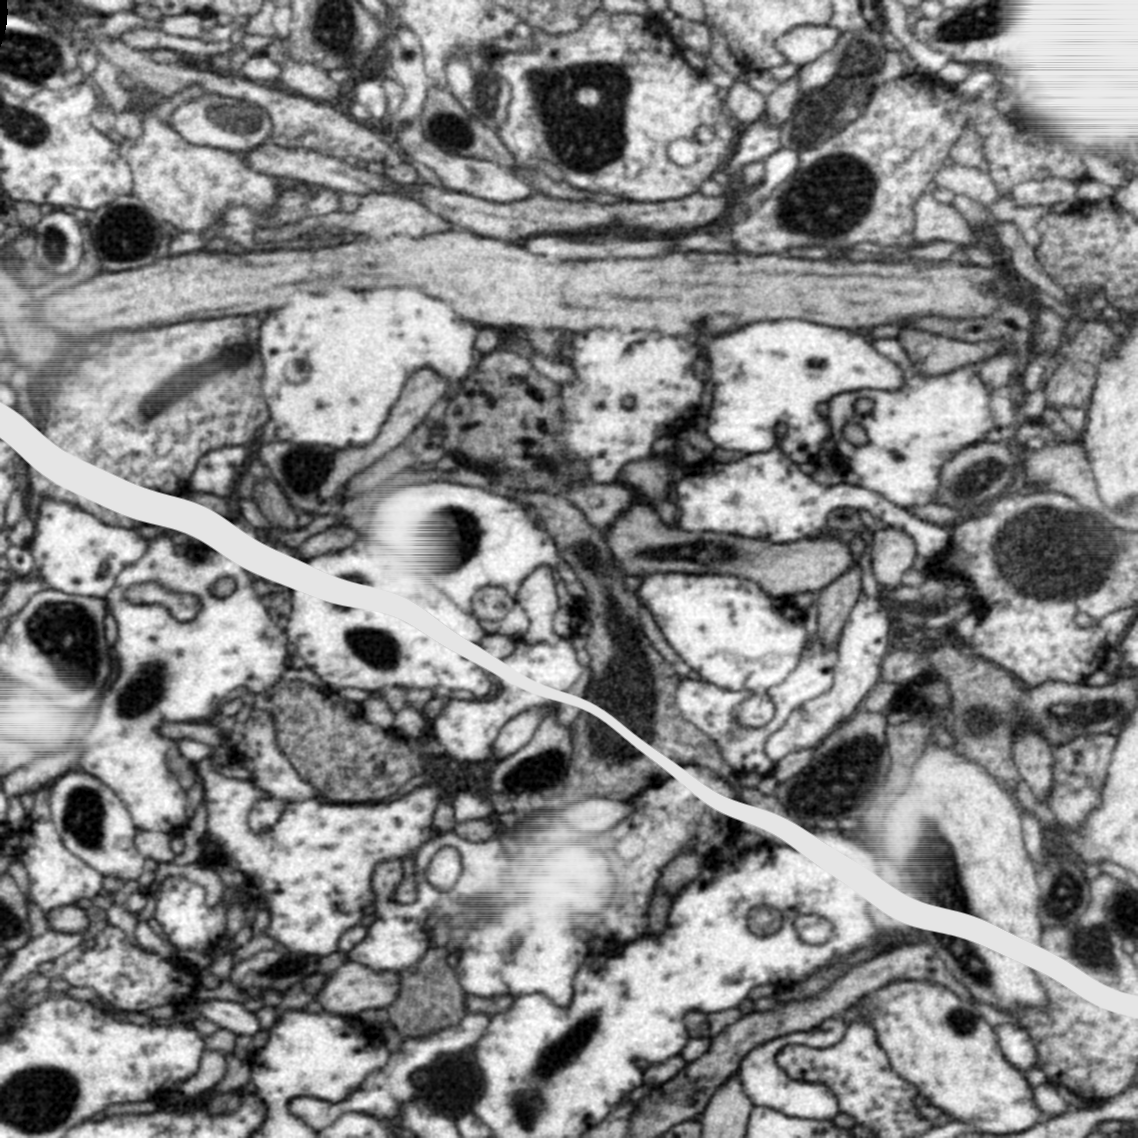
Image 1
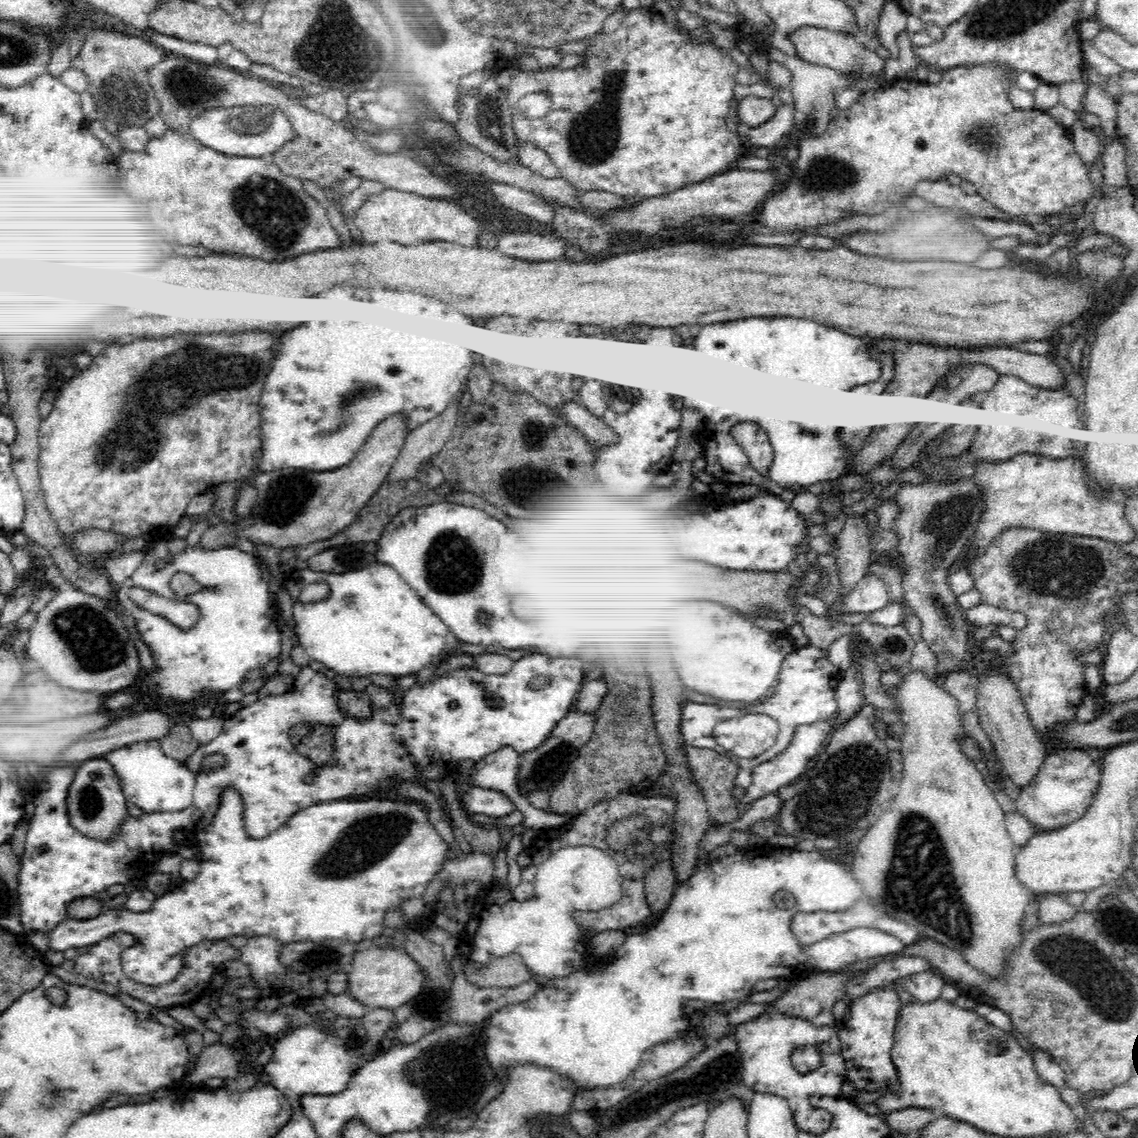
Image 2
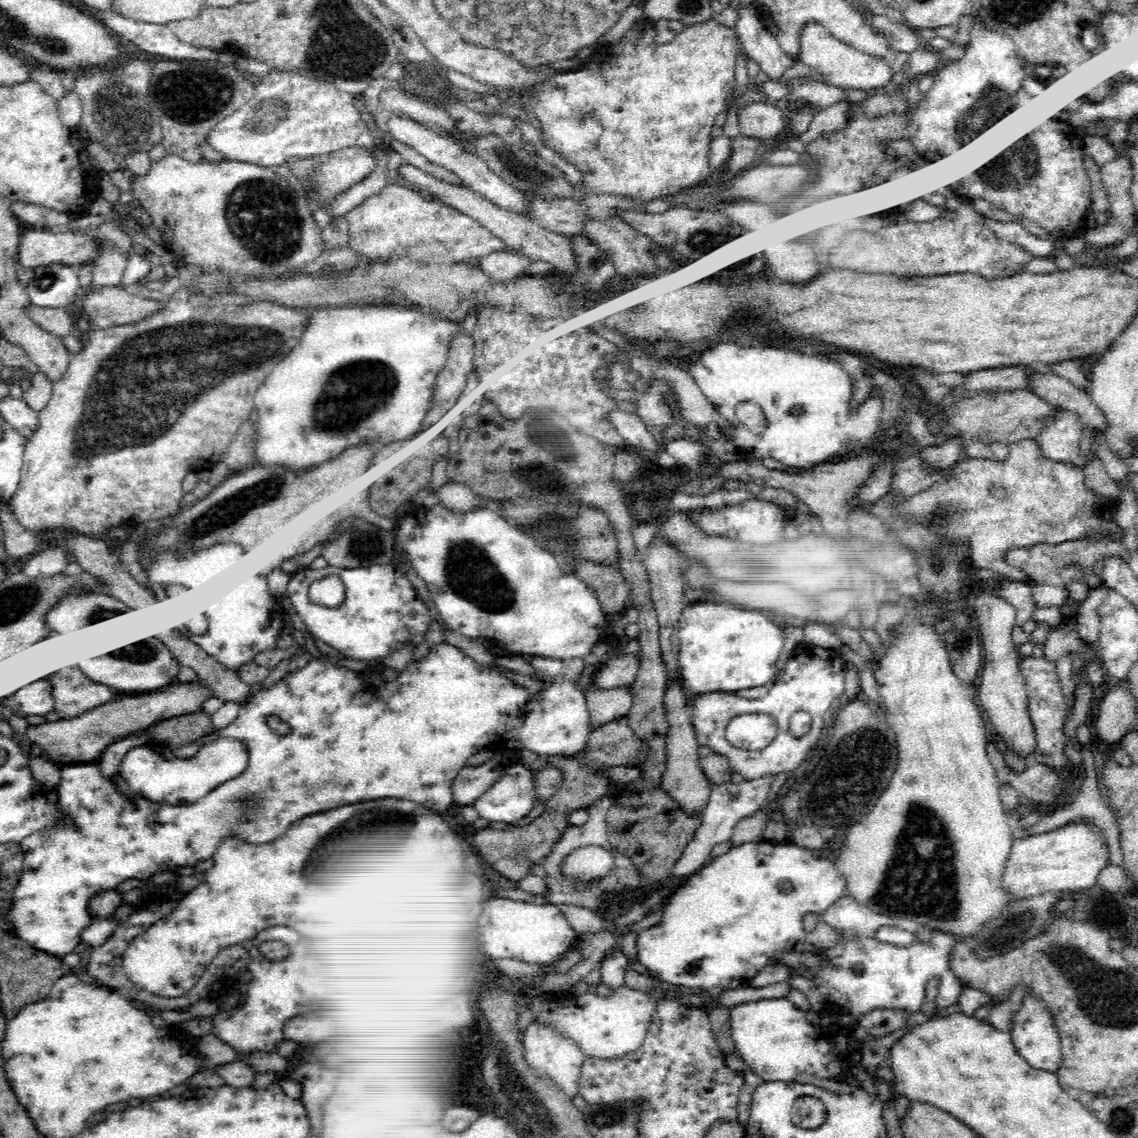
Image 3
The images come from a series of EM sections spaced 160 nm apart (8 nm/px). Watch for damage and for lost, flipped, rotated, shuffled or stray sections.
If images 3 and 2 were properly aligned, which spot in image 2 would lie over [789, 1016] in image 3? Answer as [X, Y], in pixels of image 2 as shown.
[786, 1021]

